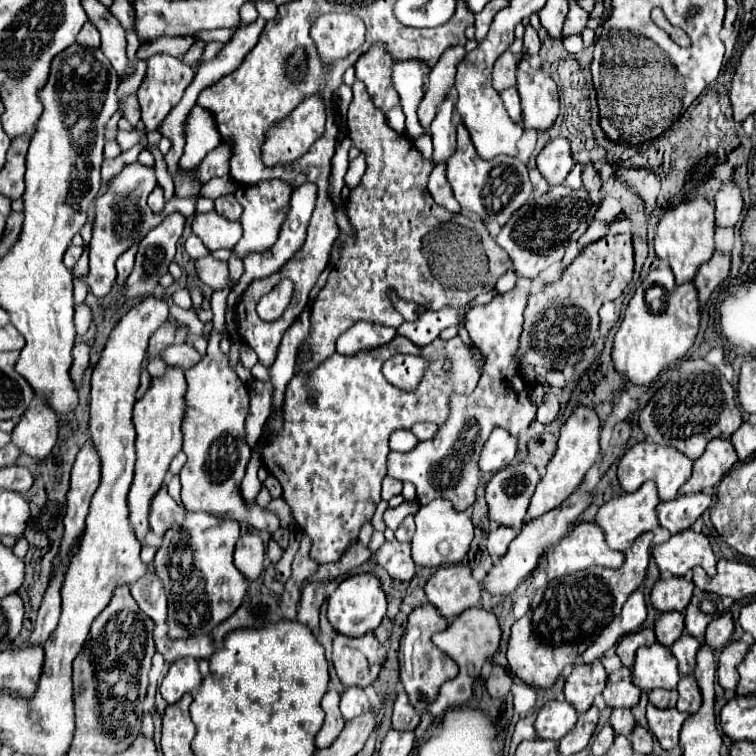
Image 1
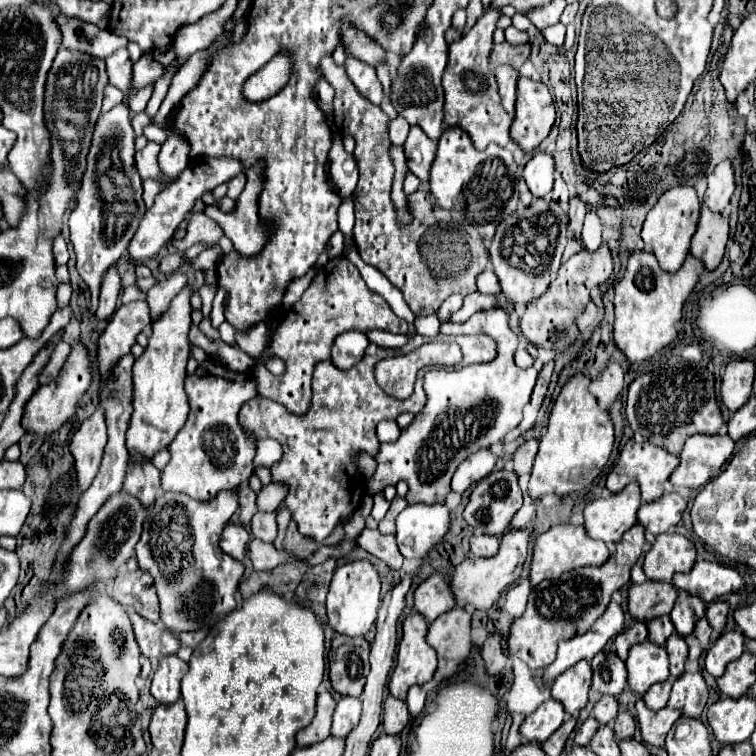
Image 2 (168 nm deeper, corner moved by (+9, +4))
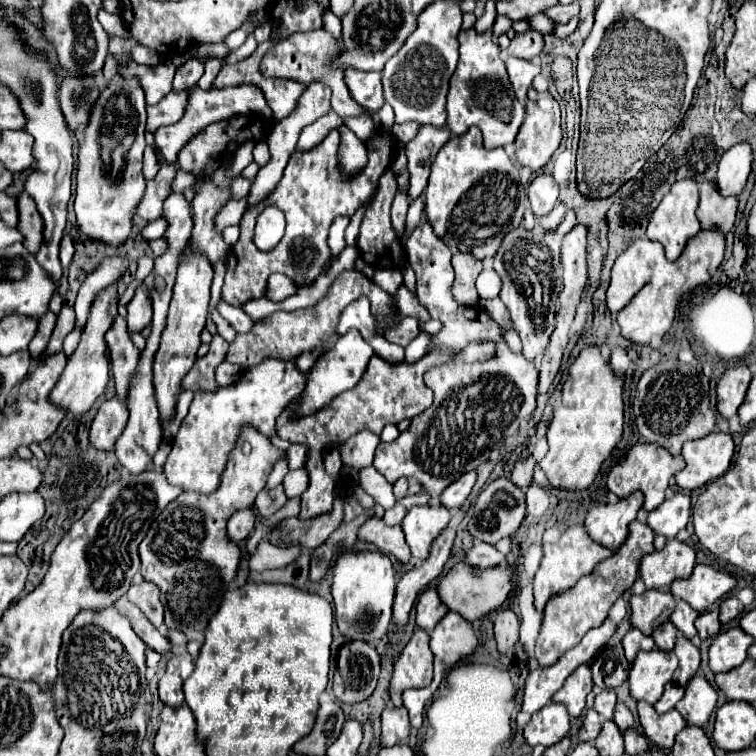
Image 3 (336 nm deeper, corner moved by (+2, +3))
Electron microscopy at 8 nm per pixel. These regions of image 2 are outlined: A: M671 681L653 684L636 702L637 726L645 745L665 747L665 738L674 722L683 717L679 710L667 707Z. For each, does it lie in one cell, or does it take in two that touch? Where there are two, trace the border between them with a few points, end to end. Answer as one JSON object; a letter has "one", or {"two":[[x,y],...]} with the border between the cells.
{"A":{"two":[[641,699],[649,709],[657,710],[664,706],[666,707]]}}

